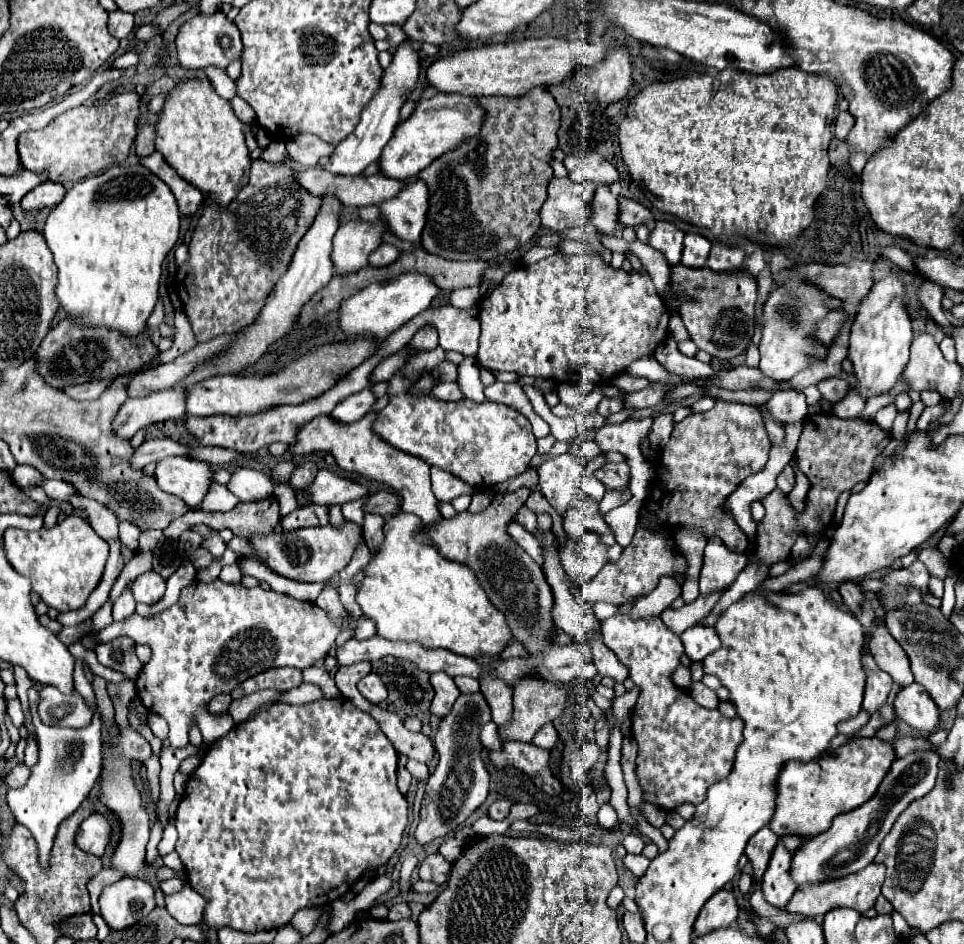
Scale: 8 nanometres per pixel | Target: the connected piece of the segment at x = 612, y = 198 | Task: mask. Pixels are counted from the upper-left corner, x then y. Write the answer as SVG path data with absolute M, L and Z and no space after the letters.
M600 185L594 195L594 221L592 225L606 235L620 229L620 195L610 191L610 185Z

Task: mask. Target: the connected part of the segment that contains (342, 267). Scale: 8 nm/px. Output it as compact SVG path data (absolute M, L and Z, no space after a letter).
M348 221L334 235L332 263L334 275L348 275L364 269L368 265L368 255L382 243L380 235L384 231L386 221L380 225L366 221Z

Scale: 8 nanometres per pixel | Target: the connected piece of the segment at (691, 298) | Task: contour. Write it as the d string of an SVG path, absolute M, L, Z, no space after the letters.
M678 263L670 267L670 287L680 301L678 313L698 349L716 359L734 359L748 349L754 335L758 283L746 269L718 273L708 267L694 269Z

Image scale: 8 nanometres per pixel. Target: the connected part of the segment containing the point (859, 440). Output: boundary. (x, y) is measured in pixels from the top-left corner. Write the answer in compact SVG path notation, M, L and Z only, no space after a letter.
M824 411L808 415L796 447L800 471L810 481L810 491L804 499L806 507L804 511L796 511L788 495L784 495L780 489L770 491L762 499L766 515L758 523L754 559L772 565L790 555L790 547L796 543L798 535L822 535L832 523L840 493L852 489L856 483L866 483L870 479L874 459L884 451L888 443L890 443L890 431L882 429L874 421L840 419Z

